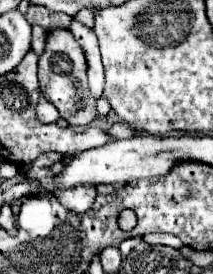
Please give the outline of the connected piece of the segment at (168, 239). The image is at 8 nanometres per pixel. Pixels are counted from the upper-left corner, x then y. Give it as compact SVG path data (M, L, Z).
M146 233L142 235L144 243L158 243L158 245L170 245L174 249L178 249L182 245L182 241L170 233Z

